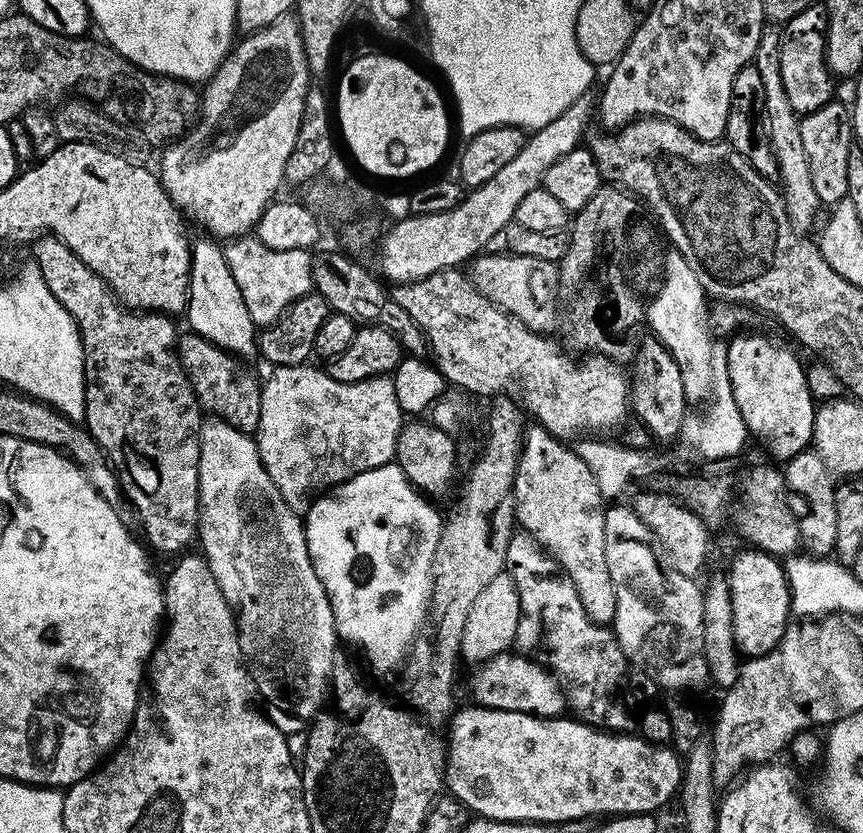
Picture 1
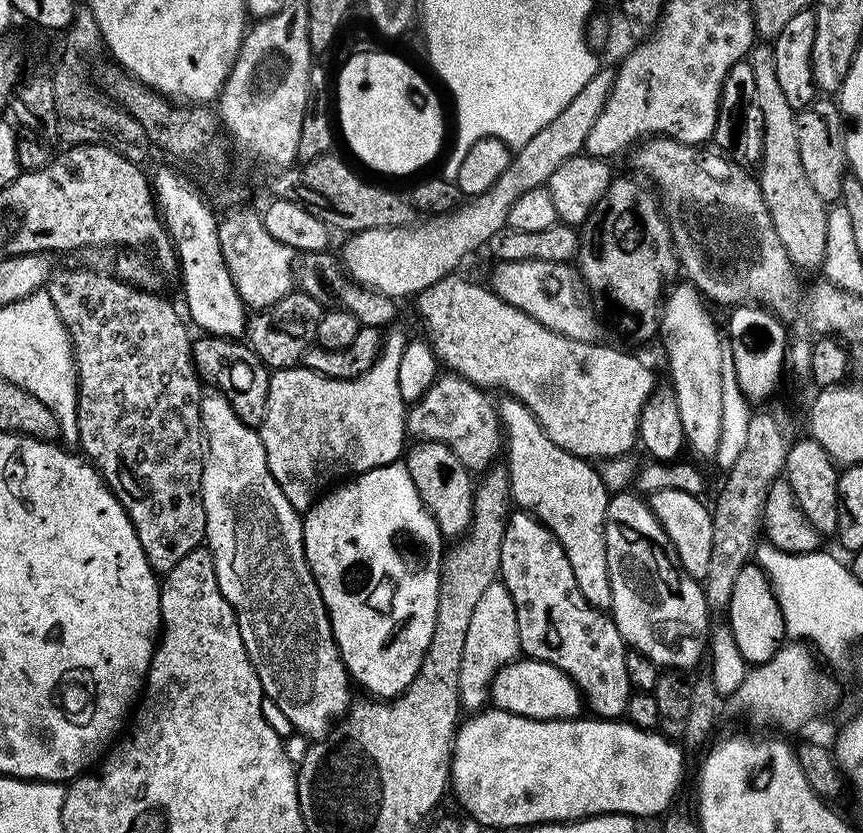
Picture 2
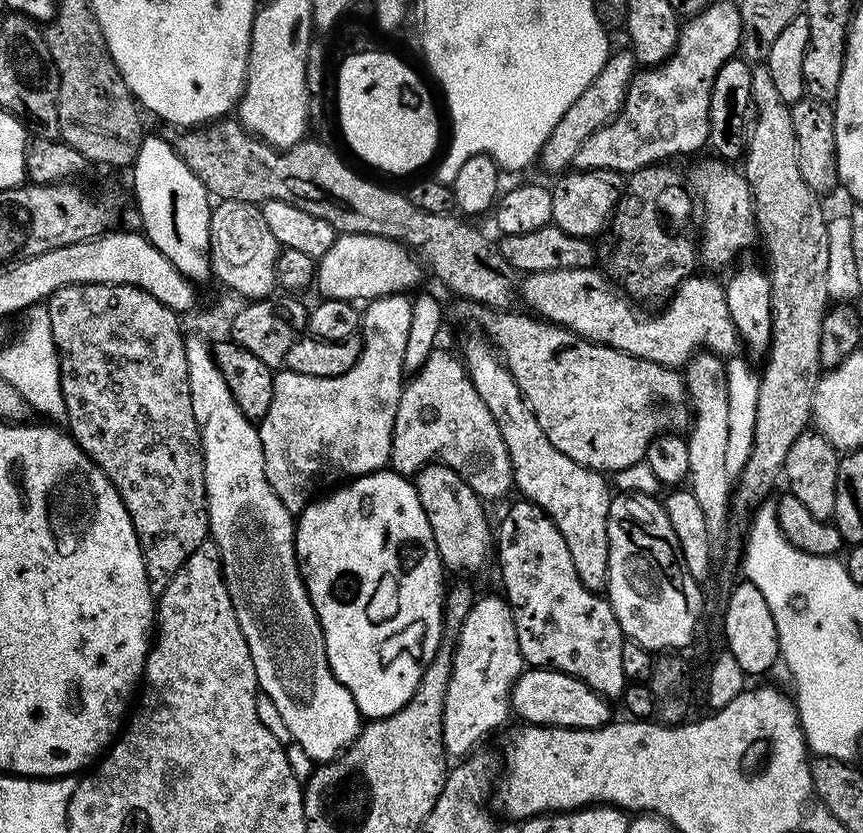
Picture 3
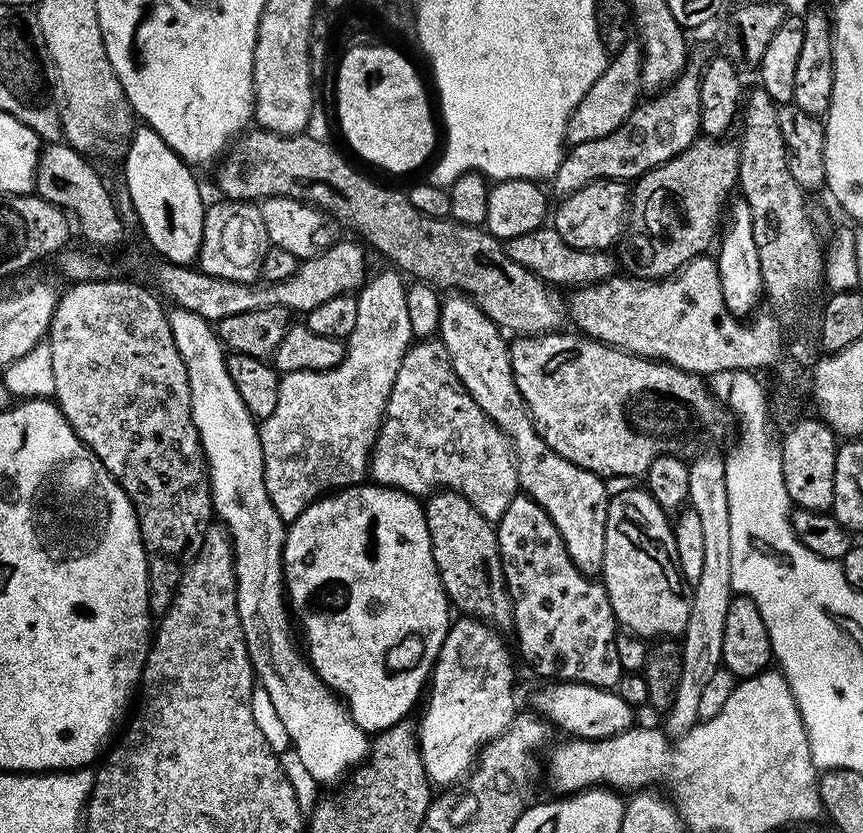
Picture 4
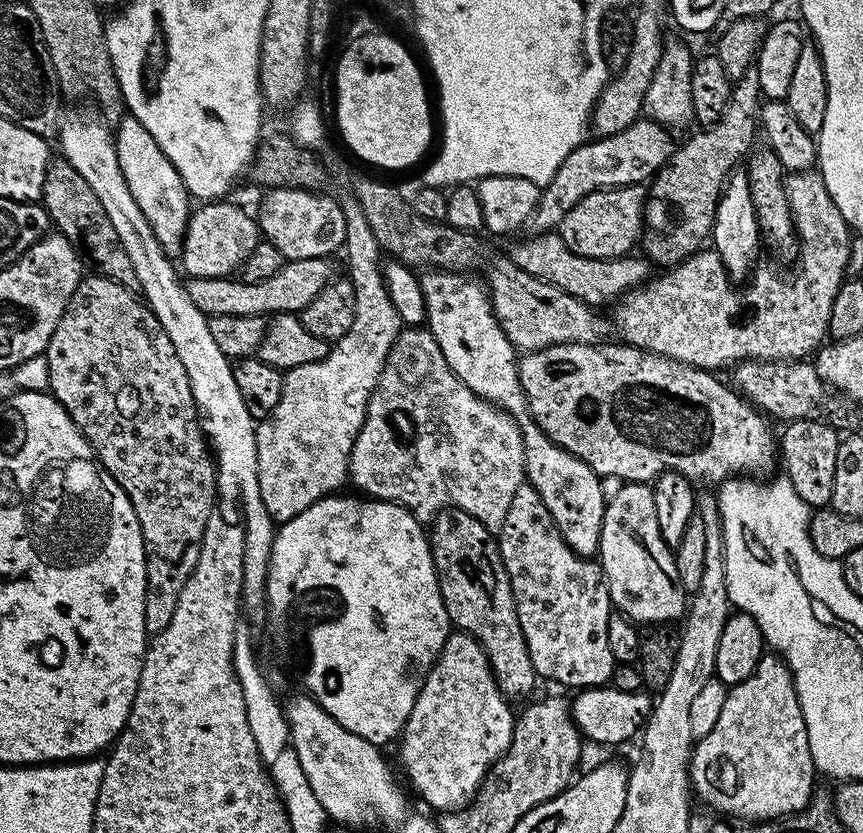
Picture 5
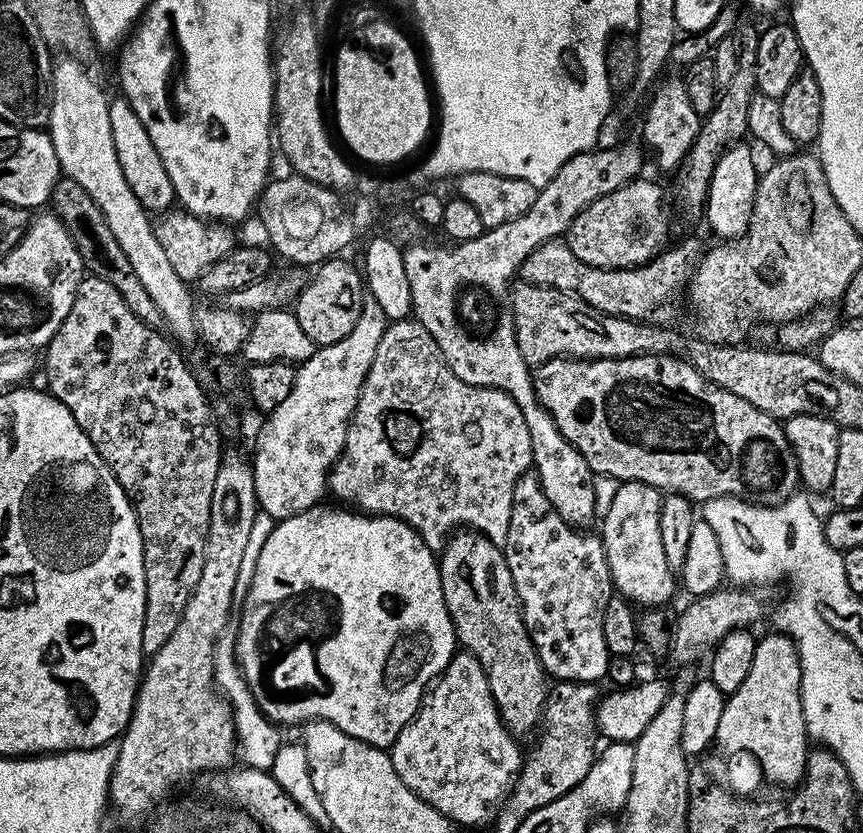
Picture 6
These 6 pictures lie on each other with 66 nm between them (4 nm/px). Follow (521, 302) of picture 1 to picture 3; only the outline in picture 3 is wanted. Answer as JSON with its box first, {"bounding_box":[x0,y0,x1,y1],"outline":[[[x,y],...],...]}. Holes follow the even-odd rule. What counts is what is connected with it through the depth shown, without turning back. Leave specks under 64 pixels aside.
{"bounding_box":[518,268,741,369],"outline":[[[559,268],[545,272],[529,272],[519,281],[518,292],[529,304],[531,311],[547,323],[558,324],[576,333],[593,344],[605,344],[619,352],[637,356],[639,360],[649,360],[655,364],[663,364],[665,368],[679,369],[687,365],[701,349],[715,352],[721,358],[735,357],[741,351],[740,336],[736,332],[734,322],[730,318],[728,301],[724,298],[724,284],[711,280],[708,276],[693,274],[682,281],[676,291],[671,293],[666,306],[657,316],[647,316],[639,312],[637,305],[603,271],[591,268]]]}

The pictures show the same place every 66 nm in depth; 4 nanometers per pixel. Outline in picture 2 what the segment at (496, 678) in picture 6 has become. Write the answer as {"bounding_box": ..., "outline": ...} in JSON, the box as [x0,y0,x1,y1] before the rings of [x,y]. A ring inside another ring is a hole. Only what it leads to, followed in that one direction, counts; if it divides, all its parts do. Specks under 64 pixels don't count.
{"bounding_box":[406,440,474,538],"outline":[[[433,440],[413,443],[406,452],[406,467],[425,508],[434,518],[441,537],[460,538],[468,531],[474,510],[474,476],[450,446]]]}

